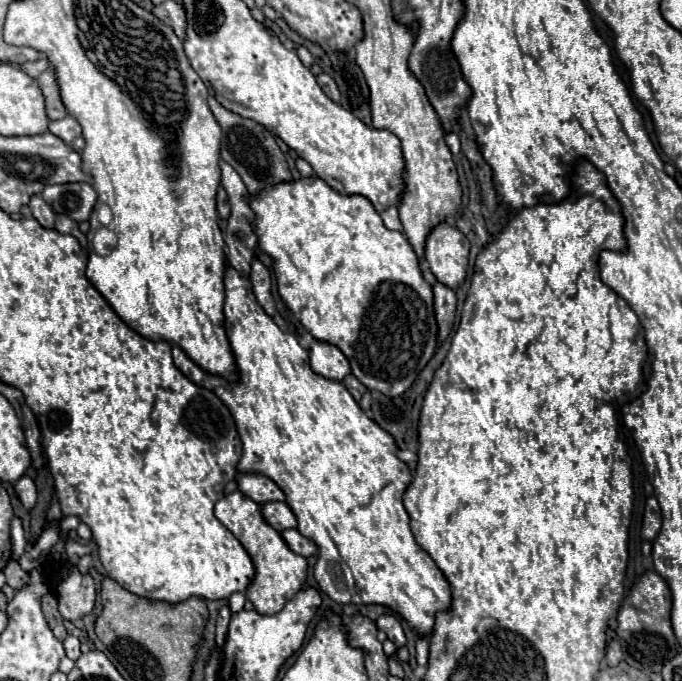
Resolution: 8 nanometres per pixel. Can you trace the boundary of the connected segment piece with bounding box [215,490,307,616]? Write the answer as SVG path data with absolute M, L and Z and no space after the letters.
M239 490L233 494L223 496L215 504L215 516L231 530L231 534L243 544L247 554L253 560L255 576L251 584L247 586L245 594L253 602L255 610L263 616L271 616L283 610L283 606L301 590L305 578L307 578L307 560L299 554L293 554L281 534L273 530L261 516L259 504L255 504L251 498L243 496Z

